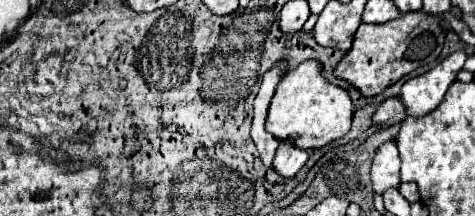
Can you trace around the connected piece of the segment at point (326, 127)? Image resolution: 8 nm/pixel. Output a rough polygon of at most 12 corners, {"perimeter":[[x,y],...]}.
{"perimeter":[[318,61],[280,79],[266,131],[320,149],[350,131],[352,101]]}

